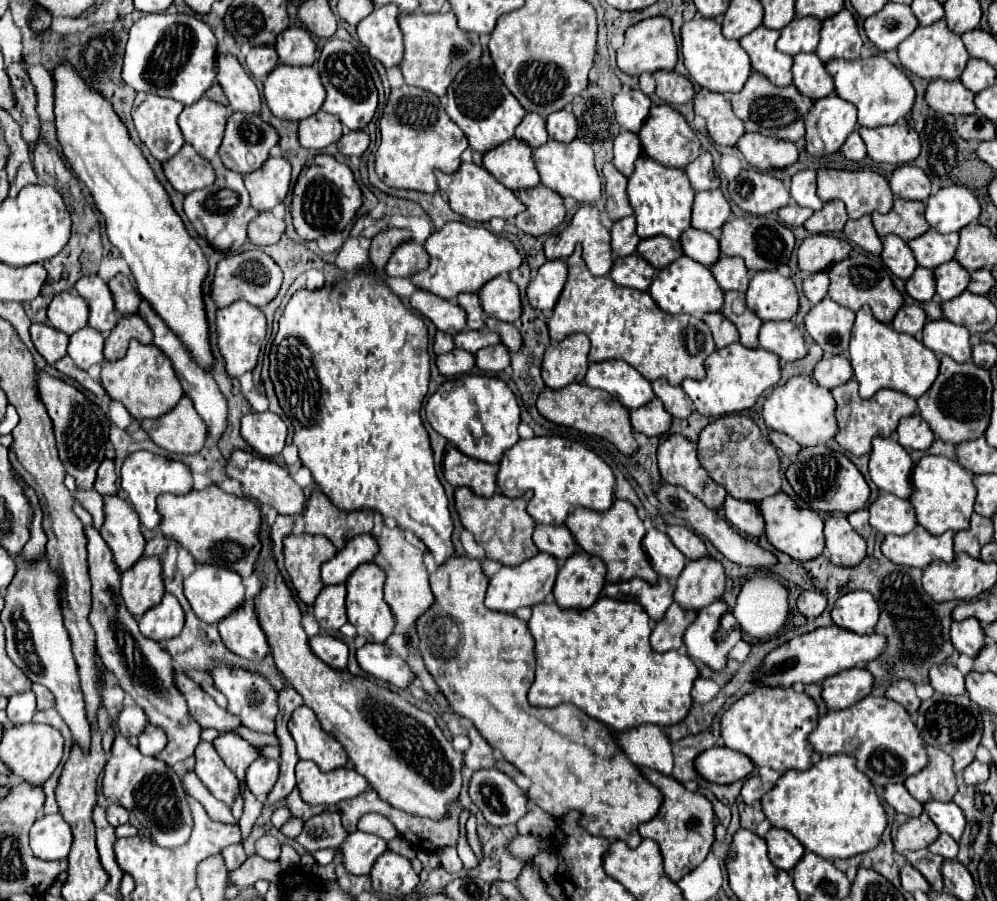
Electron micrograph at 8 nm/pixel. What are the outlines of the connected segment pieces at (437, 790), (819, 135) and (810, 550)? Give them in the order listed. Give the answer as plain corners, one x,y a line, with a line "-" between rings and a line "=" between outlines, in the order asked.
261,525
261,553
259,553
259,565
255,565
255,573
263,577
263,587
261,591
253,597
255,603
255,613
259,619
259,625
263,627
271,655
275,659
277,669
285,675
285,681
297,689
297,693
303,697
305,705
313,709
317,715
321,727
329,733
333,733
341,745
347,751
347,757
353,761
355,771
361,773
369,785
379,793
383,801
389,805
413,813
419,817
427,819
445,819
449,813
449,805
453,805
459,799
461,793
461,763
463,763
463,753
453,751
449,739
443,735
443,731
437,727
433,715
413,707
409,701
399,697
397,693
389,691
387,687
379,687
373,681
365,677
351,675
349,671
335,671
329,665
325,665
309,647
309,637
305,635
301,627
301,611
299,605
291,593
291,589
285,585
273,557
273,545
271,539
263,537
263,525
=
827,95
815,101
805,123
807,151
815,156
829,155
839,151
845,139
855,131
857,107
837,95
=
779,491
777,495
771,495
769,499
761,501
759,509
761,509
763,519
765,519
767,539
775,549
791,555
797,561
809,561
809,559
815,559
817,555
823,553
823,549
825,549
823,519
815,511
799,509
795,505
795,501
783,491

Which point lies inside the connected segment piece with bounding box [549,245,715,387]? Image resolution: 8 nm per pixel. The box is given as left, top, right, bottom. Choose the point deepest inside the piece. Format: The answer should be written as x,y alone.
621,323

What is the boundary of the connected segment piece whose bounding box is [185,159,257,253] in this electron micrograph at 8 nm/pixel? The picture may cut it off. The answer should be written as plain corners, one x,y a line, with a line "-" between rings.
217,159
213,161
213,167
217,173
215,183
205,189
193,191
185,197
185,215
193,223
199,237
205,237
213,249
229,253
229,251
237,251
245,243
247,225
251,219
257,217
257,211
249,203
243,177
235,171
225,169

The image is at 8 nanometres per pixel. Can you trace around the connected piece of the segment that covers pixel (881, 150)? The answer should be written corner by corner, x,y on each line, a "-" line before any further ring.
907,121
875,129
859,127
859,135
867,145
867,155
877,163
911,163
921,151
919,135
907,125

